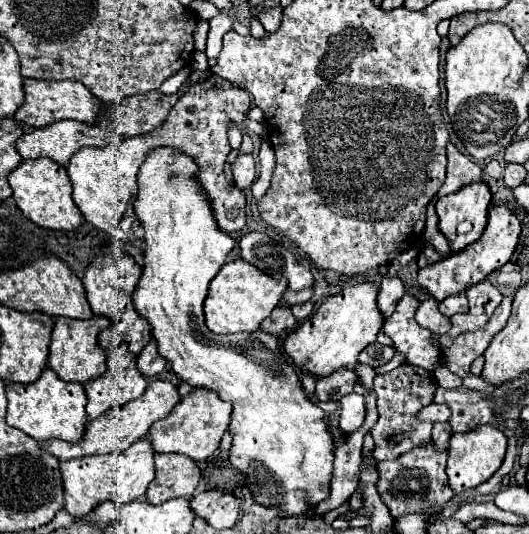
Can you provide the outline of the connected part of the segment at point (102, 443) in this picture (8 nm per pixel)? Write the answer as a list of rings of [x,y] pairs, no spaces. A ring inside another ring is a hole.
[[[154,379],[146,387],[146,391],[142,393],[140,399],[134,399],[120,409],[112,409],[110,415],[104,415],[104,417],[90,421],[86,425],[86,435],[80,443],[72,445],[72,443],[66,443],[66,441],[48,441],[46,451],[52,453],[54,457],[58,457],[60,461],[78,459],[78,457],[86,457],[86,455],[102,455],[102,453],[112,453],[112,451],[126,451],[138,439],[146,437],[150,425],[158,419],[164,419],[178,401],[180,401],[180,393],[178,393],[178,387],[174,383]]]

